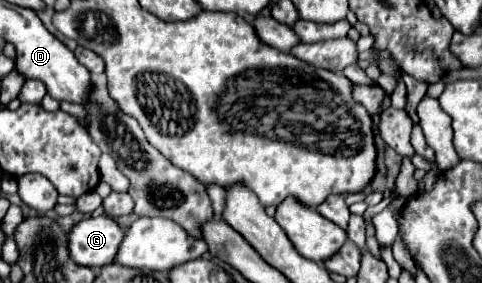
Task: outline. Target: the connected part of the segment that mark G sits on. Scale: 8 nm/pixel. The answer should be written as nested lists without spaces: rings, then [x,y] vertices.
[[[111,217],[83,219],[69,233],[69,257],[85,267],[103,267],[115,259],[121,239],[123,231]]]

